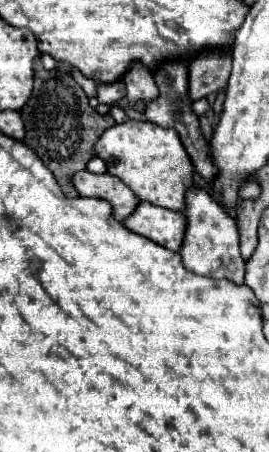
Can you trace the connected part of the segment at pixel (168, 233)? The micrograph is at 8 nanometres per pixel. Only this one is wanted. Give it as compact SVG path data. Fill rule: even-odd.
M140 201L134 213L126 217L122 223L126 229L142 237L148 237L150 241L170 251L180 249L186 227L186 219L180 211L168 211L164 207L154 207L144 201Z

